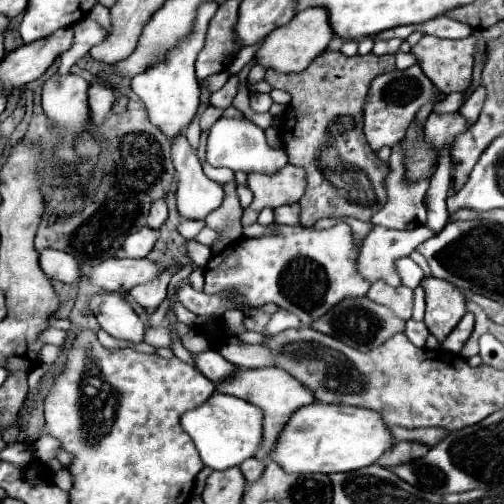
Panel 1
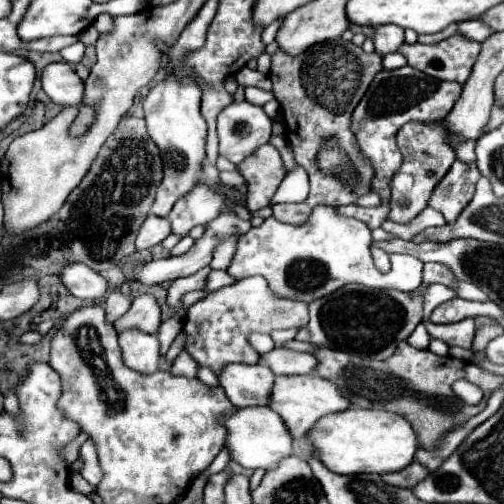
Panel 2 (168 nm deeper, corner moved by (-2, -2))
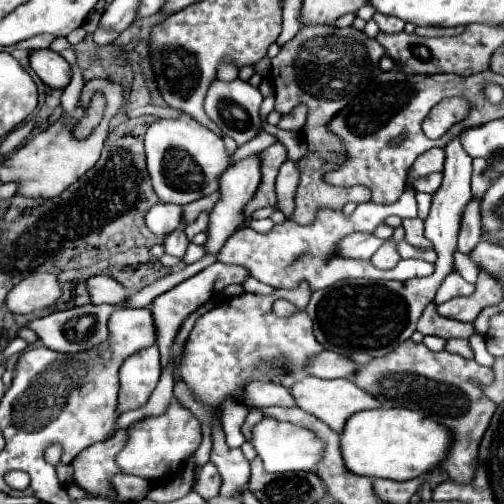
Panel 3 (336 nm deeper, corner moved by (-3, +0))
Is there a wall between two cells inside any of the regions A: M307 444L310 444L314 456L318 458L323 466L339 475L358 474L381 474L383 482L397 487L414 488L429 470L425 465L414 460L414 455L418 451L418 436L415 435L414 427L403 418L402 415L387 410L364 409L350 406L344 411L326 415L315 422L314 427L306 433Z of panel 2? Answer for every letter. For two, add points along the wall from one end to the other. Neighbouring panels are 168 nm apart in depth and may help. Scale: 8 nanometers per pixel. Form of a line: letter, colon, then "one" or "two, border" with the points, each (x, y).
A: two, border (414, 460), (399, 470), (383, 472), (381, 474)

